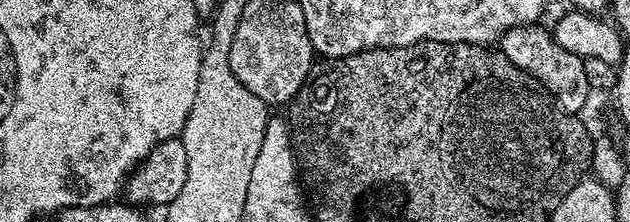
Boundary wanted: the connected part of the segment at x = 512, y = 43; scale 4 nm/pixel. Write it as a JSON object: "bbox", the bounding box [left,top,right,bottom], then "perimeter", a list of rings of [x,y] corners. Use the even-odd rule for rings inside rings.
{"bbox":[499,25,590,113],"perimeter":[[[541,25],[513,27],[501,36],[499,50],[515,65],[519,65],[519,69],[531,73],[535,81],[542,83],[558,107],[570,113],[578,113],[586,104],[590,89],[583,70],[585,60],[575,53],[567,53],[567,49],[559,46],[553,39],[552,30],[545,28],[544,31]]]}

